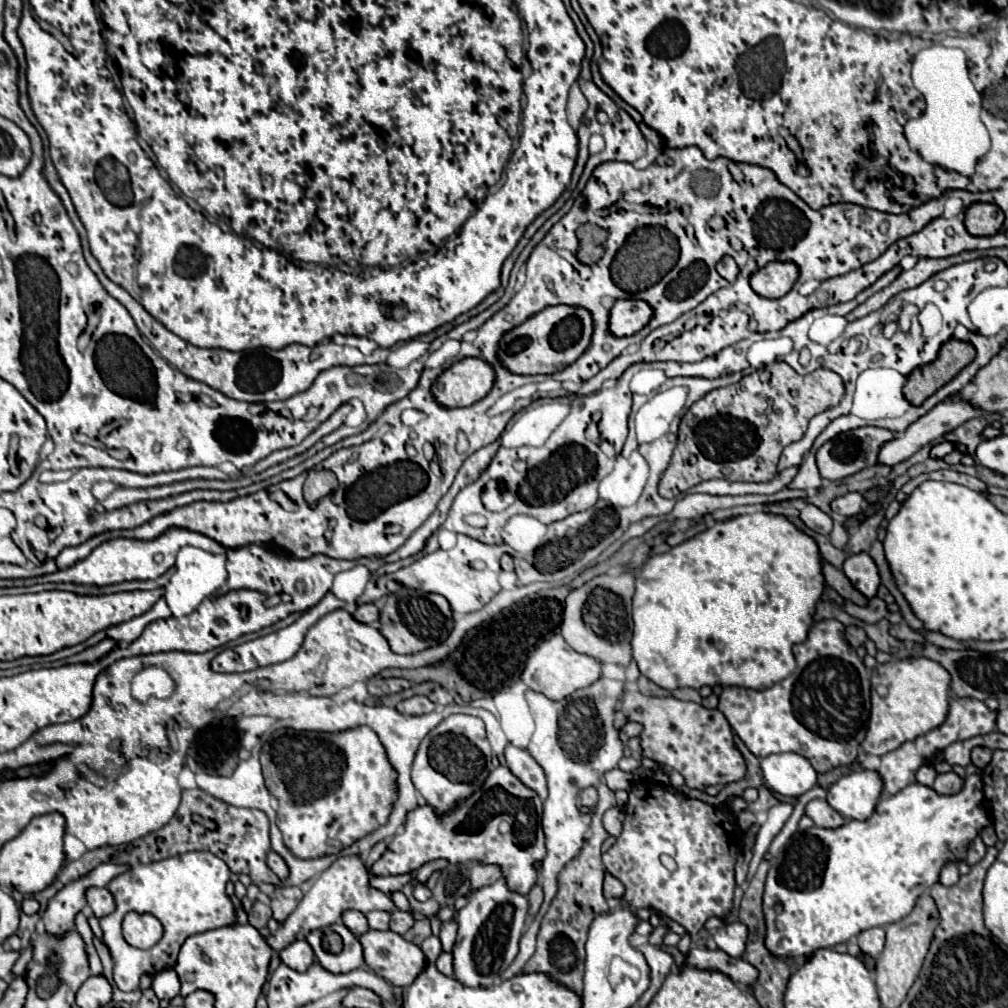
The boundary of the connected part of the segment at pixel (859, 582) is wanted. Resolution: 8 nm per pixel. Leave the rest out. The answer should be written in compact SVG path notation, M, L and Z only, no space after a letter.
M860 552L846 558L842 566L844 574L850 578L850 582L868 598L874 598L878 594L880 586L880 572L876 568L876 562L870 554Z

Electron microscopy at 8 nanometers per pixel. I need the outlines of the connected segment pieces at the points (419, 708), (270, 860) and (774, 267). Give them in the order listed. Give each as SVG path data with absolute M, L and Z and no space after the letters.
M412 696L412 698L402 700L396 708L400 712L404 712L404 714L416 716L416 714L428 714L428 712L432 712L436 708L436 704L430 702L430 698L426 698L426 696Z
M270 850L270 852L268 852L268 856L266 856L266 864L270 866L270 870L272 870L278 878L288 876L288 868L286 868L284 860L282 860L274 850Z
M772 262L760 268L756 274L752 274L750 286L762 298L782 298L794 288L796 278L798 278L798 272L794 264Z

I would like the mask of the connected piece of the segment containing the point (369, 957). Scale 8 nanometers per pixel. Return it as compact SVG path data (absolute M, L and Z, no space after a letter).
M368 930L360 936L366 966L394 986L408 988L426 968L426 956L392 930Z

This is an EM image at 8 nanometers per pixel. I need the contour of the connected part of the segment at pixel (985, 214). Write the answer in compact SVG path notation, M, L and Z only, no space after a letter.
M974 202L966 208L964 226L972 236L994 236L1002 230L1004 212L996 204Z

